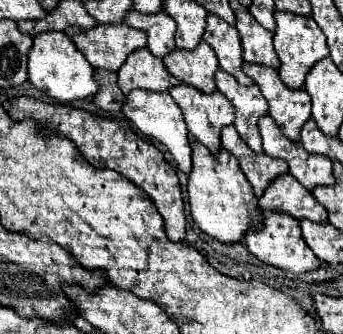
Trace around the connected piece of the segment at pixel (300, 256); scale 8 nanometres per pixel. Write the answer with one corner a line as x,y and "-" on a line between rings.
263,212
263,216
265,216
263,230
259,230
259,234
247,234
245,238
245,246
255,258
259,258
263,264
269,264
269,266
293,272
293,274
317,270
321,266
321,262
303,242
301,228
295,218
291,218
289,214
267,214
267,212

